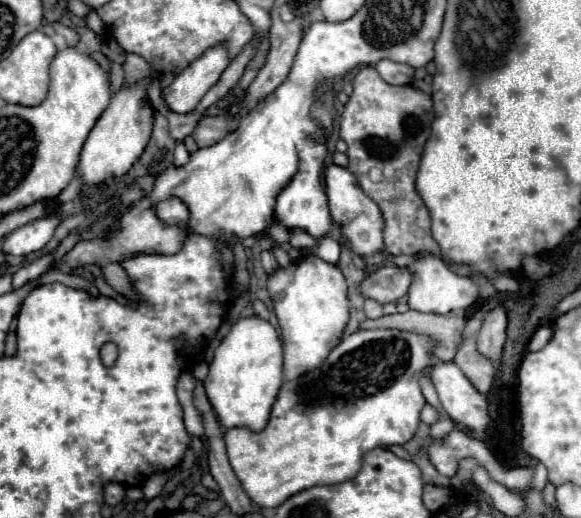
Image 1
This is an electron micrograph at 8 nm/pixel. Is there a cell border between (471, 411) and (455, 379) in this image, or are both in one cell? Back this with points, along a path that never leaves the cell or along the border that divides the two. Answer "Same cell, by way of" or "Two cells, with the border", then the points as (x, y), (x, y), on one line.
Same cell, by way of (457, 396)

